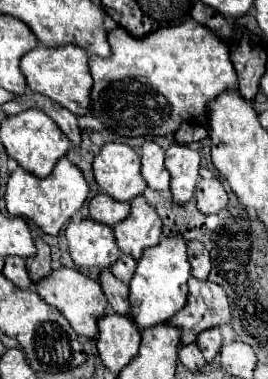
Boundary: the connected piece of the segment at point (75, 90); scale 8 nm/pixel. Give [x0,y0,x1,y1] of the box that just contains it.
[20,44,92,116]

